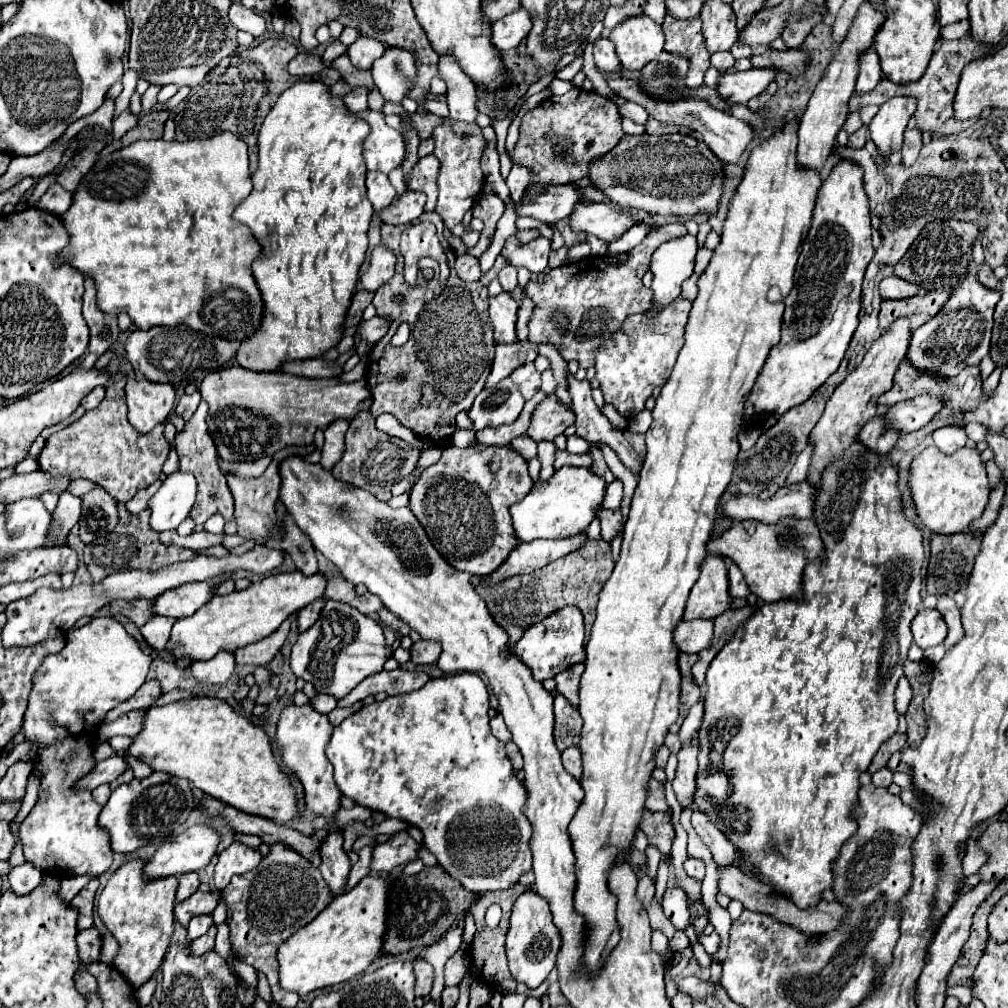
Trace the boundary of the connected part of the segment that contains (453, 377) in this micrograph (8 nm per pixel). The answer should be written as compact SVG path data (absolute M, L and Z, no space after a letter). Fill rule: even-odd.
M434 211L423 213L417 221L427 218L437 227L437 236L441 241L441 246L445 248L445 254L451 266L451 276L445 286L439 286L435 290L411 288L405 282L404 259L400 251L400 236L407 225L383 224L381 226L381 242L396 255L397 264L395 278L391 278L387 286L381 286L381 290L375 292L373 306L377 308L377 316L391 320L391 312L395 312L397 318L393 320L393 326L389 324L387 336L381 338L367 356L367 382L373 392L373 406L371 406L373 416L379 416L383 412L395 414L403 426L411 428L415 434L423 434L431 438L435 446L445 448L451 444L451 436L457 428L455 414L461 410L469 410L475 396L483 390L485 378L491 372L495 342L493 342L493 330L491 330L491 320L489 320L487 286L483 286L481 282L475 282L475 284L463 282L455 274L453 270L455 252L449 248L443 235L443 220ZM397 294L405 296L405 304L399 308L399 312L397 312L397 304L393 302ZM399 322L407 322L411 326L411 336L409 336L409 342L395 348L389 344L391 340L389 332L393 332ZM399 372L405 372L407 376L411 374L411 384L397 382L395 374ZM423 382L433 384L437 390L437 398L429 406L419 404L417 386Z

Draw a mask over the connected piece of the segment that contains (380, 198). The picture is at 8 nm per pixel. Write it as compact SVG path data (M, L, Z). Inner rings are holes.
M367 172L367 196L369 196L375 212L381 212L387 206L391 206L395 194L397 192L385 174Z

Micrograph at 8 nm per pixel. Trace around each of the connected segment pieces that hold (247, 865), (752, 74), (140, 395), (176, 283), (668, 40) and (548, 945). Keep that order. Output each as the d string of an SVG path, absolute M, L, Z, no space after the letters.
M233 842L219 854L219 862L213 872L213 886L215 890L225 890L233 876L241 876L251 872L261 862L261 852L257 848L249 848L241 842Z
M751 68L747 72L721 74L717 92L721 98L745 104L747 100L759 96L775 80L777 74L779 70L775 68Z
M117 356L119 368L127 378L125 394L129 406L129 420L139 432L149 432L155 424L167 420L169 412L175 406L175 390L171 384L147 382L145 378L137 380L131 362L125 356Z
M231 132L207 140L133 142L115 152L101 168L85 174L85 184L73 194L71 208L61 216L71 242L59 260L95 278L97 306L103 312L125 312L141 330L185 324L203 334L243 342L259 330L265 308L251 274L251 264L263 254L263 246L245 224L231 216L251 190L247 144Z
M667 14L663 22L663 32L667 52L687 54L687 58L691 58L687 86L691 90L697 90L703 84L703 76L709 68L709 50L705 46L703 32L699 30L699 20L677 20Z
M535 888L525 890L513 904L511 918L509 918L507 958L509 958L511 974L515 974L517 982L525 982L531 990L535 990L547 978L547 974L553 970L561 944L563 944L561 932L553 924L549 902L545 898L541 898L535 892Z

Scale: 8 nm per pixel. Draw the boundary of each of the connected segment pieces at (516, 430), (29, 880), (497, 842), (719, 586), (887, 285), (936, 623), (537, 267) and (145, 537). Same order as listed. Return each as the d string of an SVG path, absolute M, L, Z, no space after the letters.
M539 390L531 400L525 402L523 412L519 414L519 418L517 418L513 424L509 424L509 426L499 426L499 428L479 430L479 432L477 432L477 440L483 442L483 444L493 444L493 446L507 446L507 444L511 444L513 438L517 438L517 436L521 436L521 434L527 432L529 422L531 422L531 414L533 414L535 406L537 406L543 398L547 398L547 394L545 394L543 390Z
M23 862L21 866L15 866L9 870L9 884L15 894L27 894L31 892L43 878L43 870L35 868L31 862Z
M471 672L429 680L423 688L389 696L383 702L363 706L335 726L327 746L327 758L335 768L337 788L359 806L401 818L423 830L425 846L437 862L469 892L511 888L521 874L531 870L531 822L523 808L529 792L515 776L505 754L505 744L489 730L489 694L483 680Z
M709 554L703 560L699 580L689 592L683 620L697 620L697 618L715 620L729 608L731 608L731 594L725 562L719 556Z
M889 276L879 284L879 292L883 300L905 300L917 294L917 286L911 286L909 282L903 282L901 278Z
M921 608L911 622L911 632L913 632L913 642L925 650L945 640L947 626L943 622L943 616L937 610Z
M509 236L501 256L509 260L515 268L527 268L531 274L543 272L547 268L547 256L551 252L551 242L547 238L535 238L529 244L519 244L515 236Z
M117 504L119 506L119 526L117 530L113 530L111 534L107 534L101 540L95 540L91 544L85 546L85 564L87 570L93 578L93 582L101 582L103 578L107 578L107 574L115 572L115 570L131 570L131 568L139 568L139 570L159 570L159 568L167 568L171 564L183 562L183 560L191 560L195 556L199 556L193 550L187 548L179 548L179 546L163 546L159 540L159 532L155 532L149 524L149 510L143 510L139 514L131 514L125 504Z

